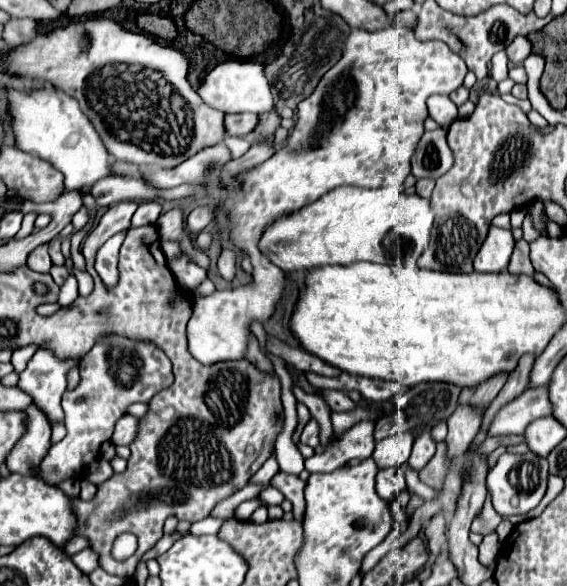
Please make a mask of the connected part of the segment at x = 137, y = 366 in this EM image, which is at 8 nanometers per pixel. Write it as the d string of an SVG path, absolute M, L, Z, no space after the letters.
M116 334L100 336L94 348L80 358L78 370L78 386L74 390L66 390L62 396L66 436L58 444L52 444L48 456L40 464L42 480L54 486L66 478L82 476L84 466L98 458L100 444L110 440L114 424L124 416L126 406L138 400L150 400L156 392L168 388L174 380L170 360L156 344L122 338Z

